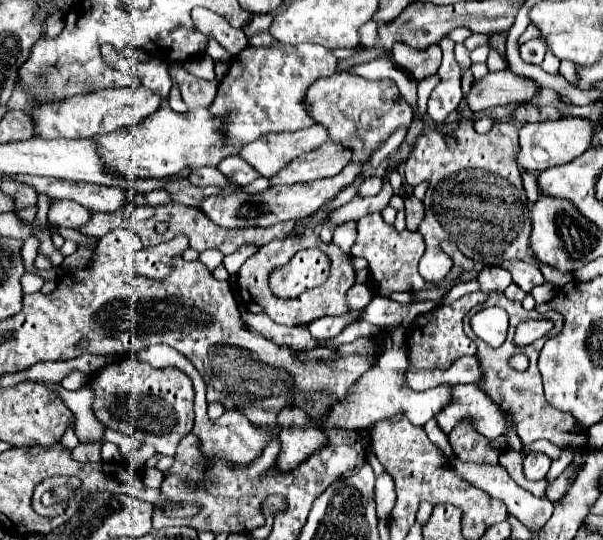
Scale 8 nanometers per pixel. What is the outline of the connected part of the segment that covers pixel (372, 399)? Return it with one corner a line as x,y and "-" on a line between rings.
396,326
396,330
390,334
394,340
394,348
390,352
382,352
376,366
370,368
352,388
352,392
346,396
344,402
336,402
330,410
326,422
328,426
342,426
352,430
366,430
372,424
376,424
382,418
388,418
396,412
404,412
406,418
416,424
424,426
430,418
434,418
450,400
450,386
436,386
432,390
414,392
404,384
404,370
406,370
406,356
402,352
402,346
398,346
398,338
404,338
404,328

